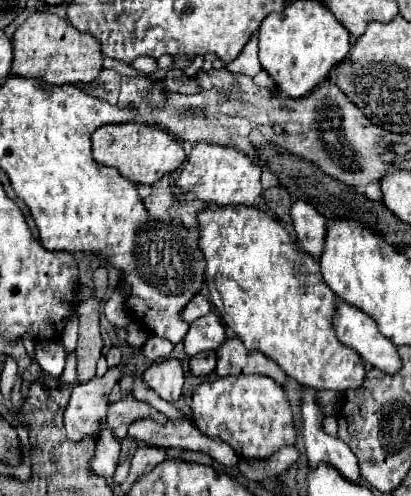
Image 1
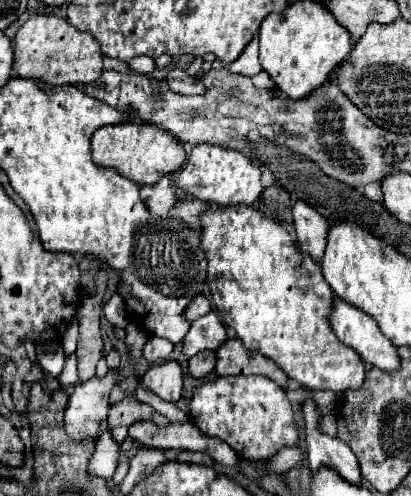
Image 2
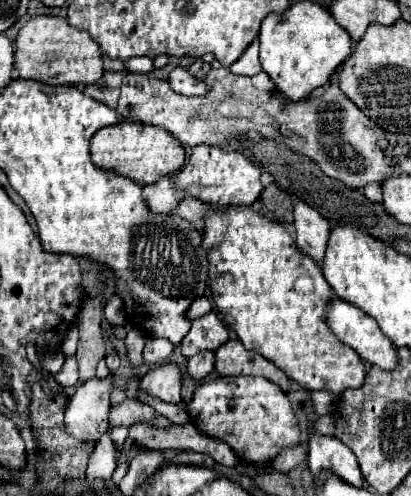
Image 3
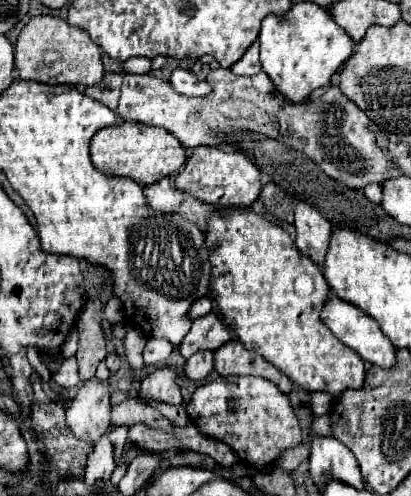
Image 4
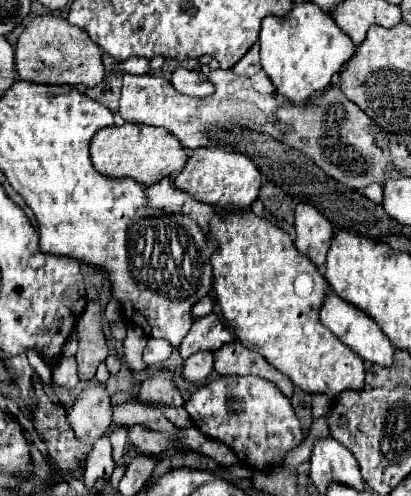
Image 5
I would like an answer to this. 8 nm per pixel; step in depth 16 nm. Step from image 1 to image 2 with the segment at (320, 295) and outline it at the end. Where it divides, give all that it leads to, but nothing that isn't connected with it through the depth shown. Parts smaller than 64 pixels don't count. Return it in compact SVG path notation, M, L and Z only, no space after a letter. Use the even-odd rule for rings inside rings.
M252 206L212 208L202 216L202 224L202 248L208 258L210 296L224 324L234 328L242 344L248 350L272 358L274 364L302 388L332 390L336 394L348 388L360 388L364 382L364 364L352 348L344 346L336 338L328 324L328 310L334 294L320 272L320 264L316 264L308 254L302 254L278 222L256 212Z

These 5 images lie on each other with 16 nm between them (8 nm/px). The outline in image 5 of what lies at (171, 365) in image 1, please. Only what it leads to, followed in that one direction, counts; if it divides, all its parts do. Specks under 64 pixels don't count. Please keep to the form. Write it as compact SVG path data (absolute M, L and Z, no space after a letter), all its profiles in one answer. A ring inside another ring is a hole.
M158 372L150 376L138 394L138 402L144 406L182 406L184 400L172 384L170 372Z

